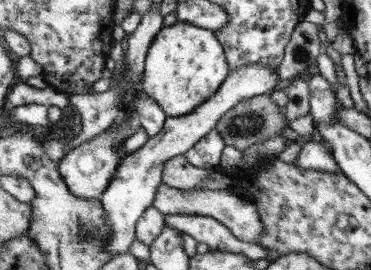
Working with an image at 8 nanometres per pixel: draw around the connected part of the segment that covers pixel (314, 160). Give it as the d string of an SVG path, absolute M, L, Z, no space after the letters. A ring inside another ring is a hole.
M314 138L302 146L295 164L322 172L331 171L337 173L337 171L340 171L342 173L332 149L322 140Z

